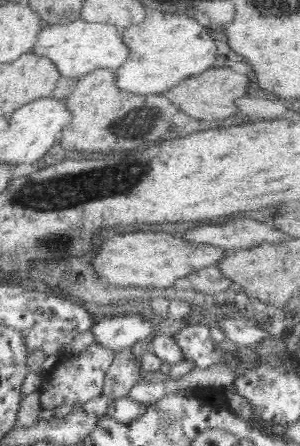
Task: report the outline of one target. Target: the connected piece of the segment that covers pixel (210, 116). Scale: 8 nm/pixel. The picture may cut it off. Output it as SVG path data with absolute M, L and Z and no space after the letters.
M229 66L207 69L202 73L193 75L181 83L173 86L167 95L179 105L187 115L193 118L194 124L205 124L211 120L221 120L227 117L234 118L241 112L237 98L249 95L249 88L253 86L253 78L249 74L240 74Z

